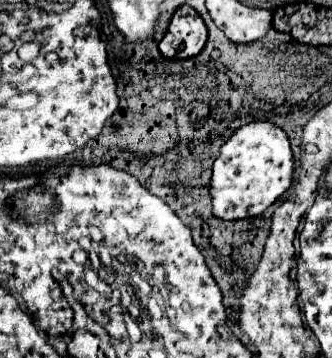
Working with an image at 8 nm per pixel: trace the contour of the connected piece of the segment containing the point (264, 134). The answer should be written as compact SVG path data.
M259 120L249 122L233 132L233 136L221 146L219 158L213 162L211 196L213 214L223 220L241 220L261 216L289 186L293 180L295 160L289 144L289 136L283 128Z

